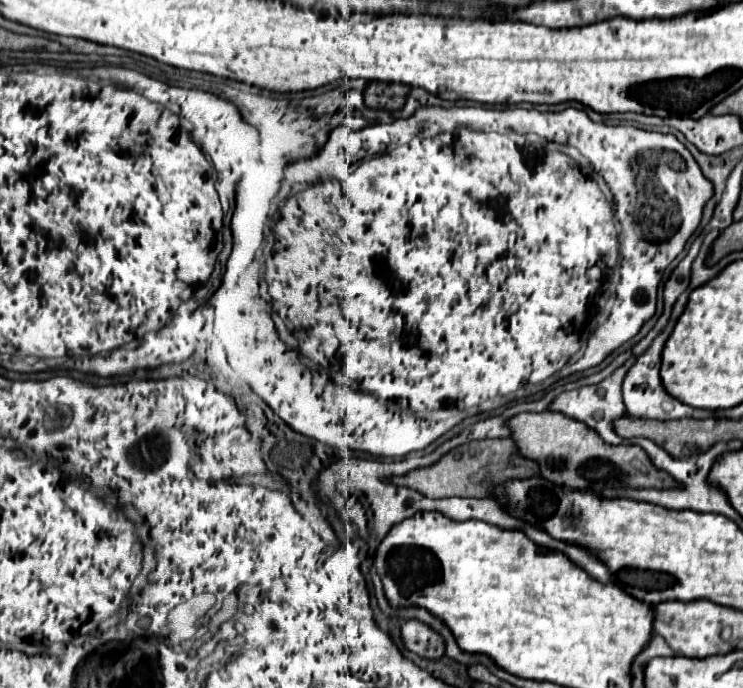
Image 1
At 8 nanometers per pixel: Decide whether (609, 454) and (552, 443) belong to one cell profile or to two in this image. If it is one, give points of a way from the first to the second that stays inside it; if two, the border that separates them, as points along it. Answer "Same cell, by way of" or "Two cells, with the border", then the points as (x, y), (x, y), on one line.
Same cell, by way of (581, 454)

